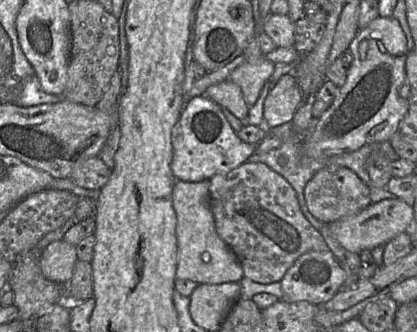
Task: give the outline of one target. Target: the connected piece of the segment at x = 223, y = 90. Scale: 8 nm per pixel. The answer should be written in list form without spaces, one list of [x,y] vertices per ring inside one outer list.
[[[226,80],[209,87],[205,95],[222,108],[227,121],[238,133],[243,127],[241,121],[247,120],[249,112],[249,106],[244,100],[240,87],[230,80]]]

